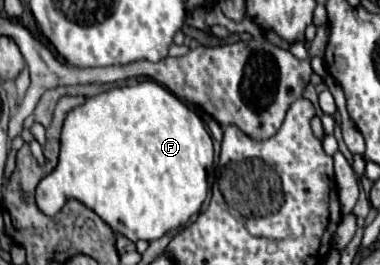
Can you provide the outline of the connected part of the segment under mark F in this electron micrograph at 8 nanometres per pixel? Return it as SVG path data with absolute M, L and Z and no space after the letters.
M141 81L133 87L119 87L119 89L109 89L103 91L95 97L89 97L83 105L71 109L65 117L63 123L63 131L61 131L61 151L59 151L59 161L57 167L39 181L37 185L37 205L45 215L57 215L61 211L61 207L69 201L69 199L77 199L81 201L85 207L89 207L91 211L95 211L107 225L111 225L111 229L115 233L125 235L131 241L155 241L159 237L163 237L169 231L175 231L179 227L183 227L193 215L199 213L201 203L205 201L205 197L209 193L209 175L213 169L213 139L209 135L209 131L205 129L205 123L201 121L201 117L195 113L195 109L191 109L185 101L181 101L177 95L173 95L169 89L165 89L163 85L155 83L155 81Z

